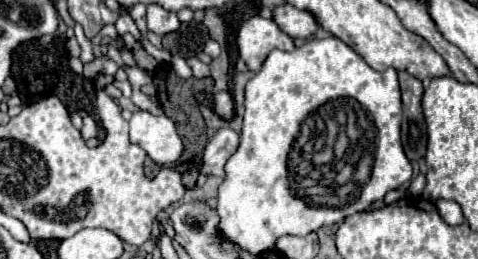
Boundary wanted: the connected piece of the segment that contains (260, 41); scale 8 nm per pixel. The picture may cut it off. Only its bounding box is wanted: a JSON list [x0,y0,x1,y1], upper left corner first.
[238,17,294,71]

